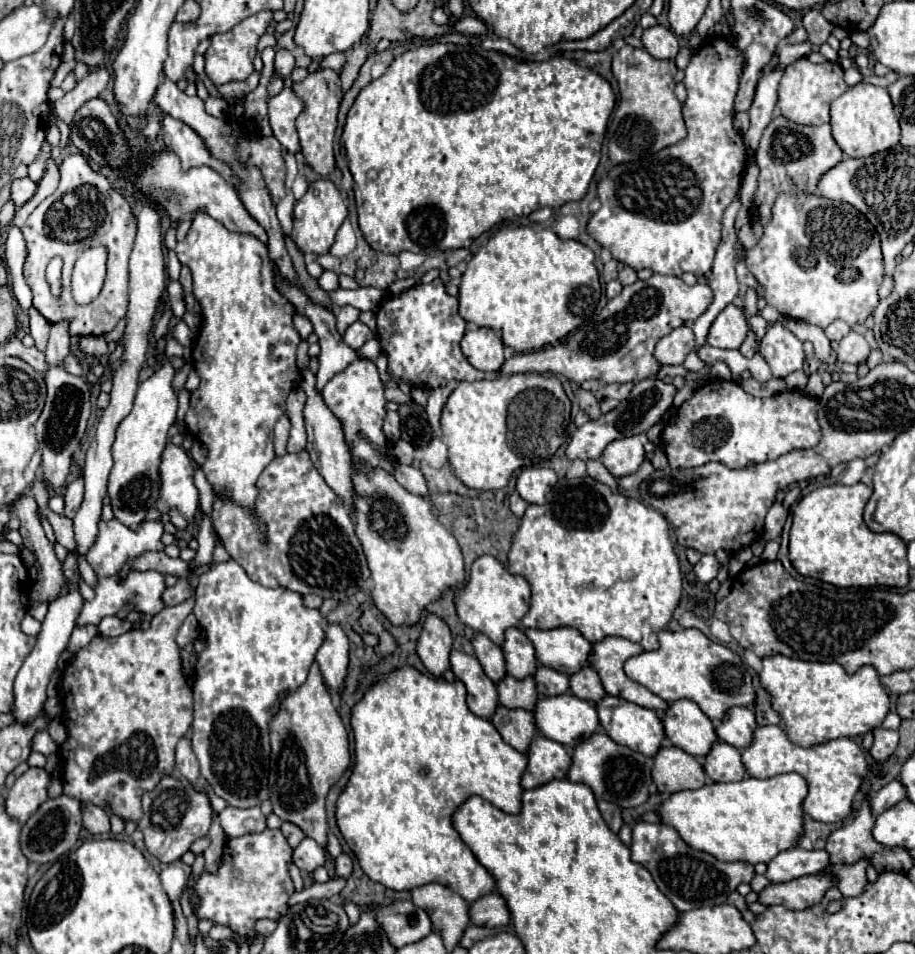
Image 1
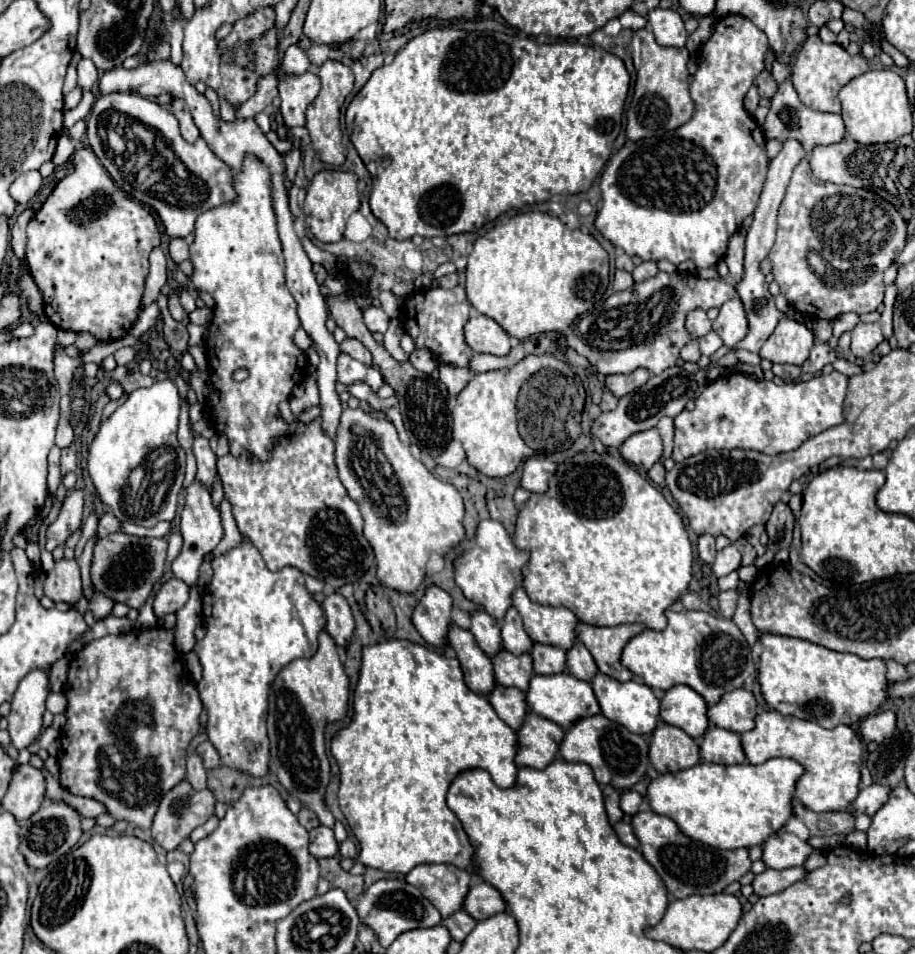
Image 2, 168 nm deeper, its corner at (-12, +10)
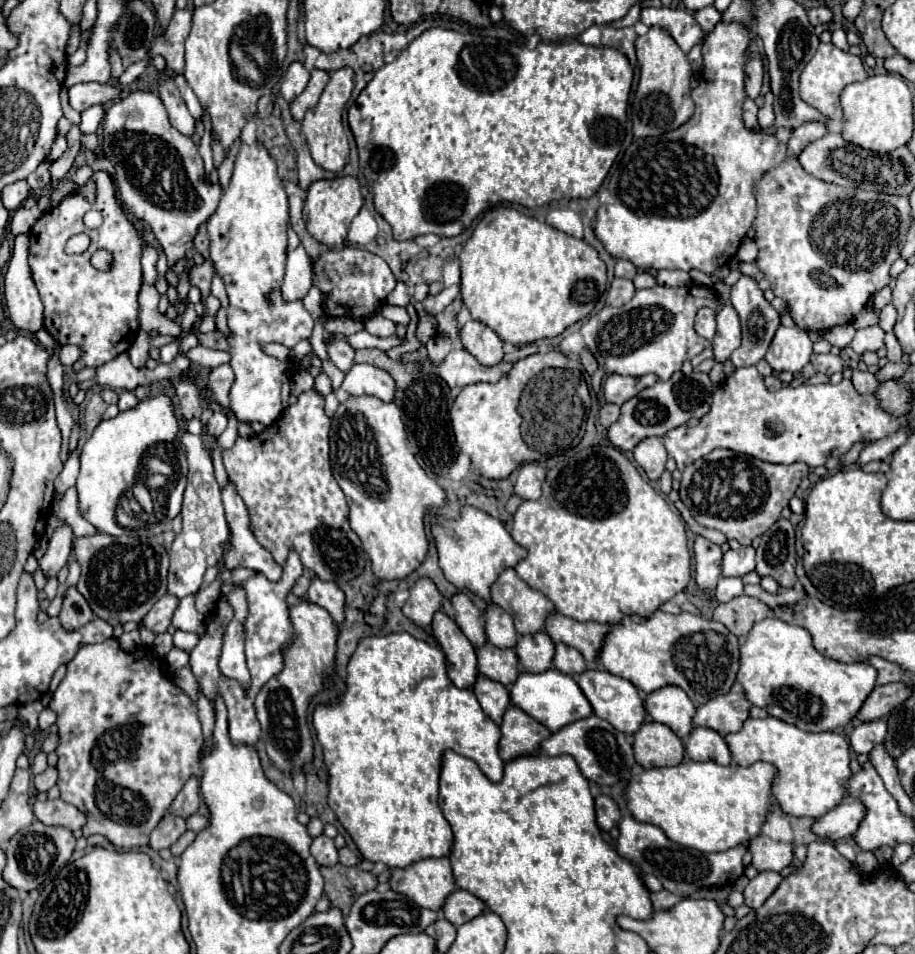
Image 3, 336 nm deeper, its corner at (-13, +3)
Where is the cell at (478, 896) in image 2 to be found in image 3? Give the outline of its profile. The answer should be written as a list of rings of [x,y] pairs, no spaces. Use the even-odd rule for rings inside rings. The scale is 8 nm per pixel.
[[[462,889],[452,891],[452,893],[446,897],[444,905],[442,905],[442,915],[444,915],[444,919],[450,921],[450,923],[456,925],[456,927],[464,925],[466,921],[474,919],[476,915],[480,915],[480,913],[484,913],[484,911],[486,911],[484,903],[482,903],[478,897],[474,897],[472,893],[462,891]]]

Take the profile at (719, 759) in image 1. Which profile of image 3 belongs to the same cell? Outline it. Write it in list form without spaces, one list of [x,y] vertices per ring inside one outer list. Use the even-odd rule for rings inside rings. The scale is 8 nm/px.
[[[694,727],[684,749],[694,761],[716,761],[720,765],[730,763],[730,749],[724,737],[708,727]]]

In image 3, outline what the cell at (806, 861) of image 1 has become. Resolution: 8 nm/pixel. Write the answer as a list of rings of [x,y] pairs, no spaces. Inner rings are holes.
[[[762,833],[756,839],[750,839],[748,849],[752,853],[752,865],[758,871],[782,871],[792,861],[792,845],[780,843],[764,837]]]

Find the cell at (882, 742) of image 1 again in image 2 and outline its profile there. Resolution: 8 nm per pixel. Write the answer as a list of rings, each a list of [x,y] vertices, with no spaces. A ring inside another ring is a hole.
[[[883,710],[873,716],[867,716],[861,722],[861,738],[865,742],[883,742],[895,734],[895,712]]]

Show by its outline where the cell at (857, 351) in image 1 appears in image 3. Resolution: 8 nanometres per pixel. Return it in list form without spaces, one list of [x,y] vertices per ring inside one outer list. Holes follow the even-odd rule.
[[[878,325],[858,329],[856,337],[852,341],[852,349],[858,355],[862,355],[866,351],[878,351],[882,345],[884,345],[884,331]]]

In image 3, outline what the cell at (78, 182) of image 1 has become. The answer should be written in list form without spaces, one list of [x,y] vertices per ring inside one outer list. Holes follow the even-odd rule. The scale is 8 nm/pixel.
[[[96,171],[92,179],[98,187],[96,203],[90,205],[80,193],[72,193],[62,199],[60,205],[46,211],[30,229],[30,269],[44,303],[44,327],[58,343],[70,343],[82,349],[80,359],[72,365],[76,373],[84,367],[100,367],[128,351],[140,329],[138,291],[142,285],[140,255],[144,241],[132,221],[118,207],[110,175]],[[90,209],[100,211],[104,217],[98,229],[86,229],[82,221],[84,213]],[[76,233],[90,235],[90,249],[82,255],[66,255],[64,245]],[[102,247],[114,255],[110,271],[98,271],[90,263],[92,253]]]

